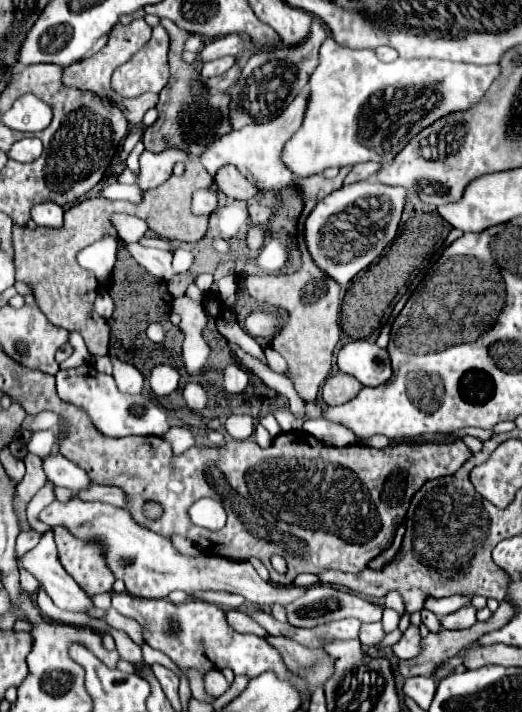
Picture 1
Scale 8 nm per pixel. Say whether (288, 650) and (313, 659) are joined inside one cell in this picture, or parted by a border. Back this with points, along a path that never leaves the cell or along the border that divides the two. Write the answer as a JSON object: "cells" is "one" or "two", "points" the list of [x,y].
{"cells":"one","points":[[300,657]]}

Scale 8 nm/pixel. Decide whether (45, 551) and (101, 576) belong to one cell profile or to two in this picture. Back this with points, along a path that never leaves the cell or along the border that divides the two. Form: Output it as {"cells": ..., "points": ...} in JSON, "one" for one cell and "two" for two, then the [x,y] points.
{"cells":"two","points":[[53,532],[56,546],[58,546],[60,562],[67,570],[67,573],[75,579],[79,587],[82,587],[83,591],[88,593],[89,596]]}

